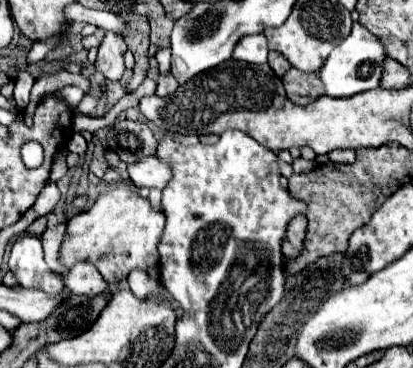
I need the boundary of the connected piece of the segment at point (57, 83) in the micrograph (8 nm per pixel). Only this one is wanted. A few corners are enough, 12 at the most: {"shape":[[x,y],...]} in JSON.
{"shape":[[65,70],[43,75],[35,81],[24,121],[33,125],[32,115],[44,95],[67,85],[80,86],[88,94],[91,88],[84,76]]}

